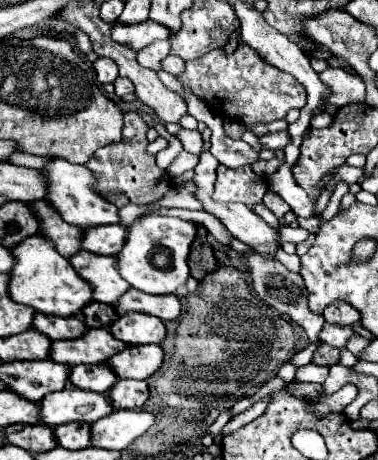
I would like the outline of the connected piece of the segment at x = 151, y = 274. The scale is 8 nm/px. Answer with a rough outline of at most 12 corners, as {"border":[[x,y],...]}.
{"border":[[157,213],[127,227],[121,277],[151,295],[181,291],[197,225]]}

